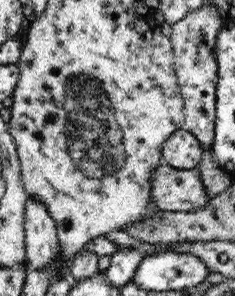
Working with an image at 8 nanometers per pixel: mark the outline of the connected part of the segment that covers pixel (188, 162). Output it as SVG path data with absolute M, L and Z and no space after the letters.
M183 128L176 130L162 148L163 162L180 170L196 169L200 165L203 149L199 139Z

